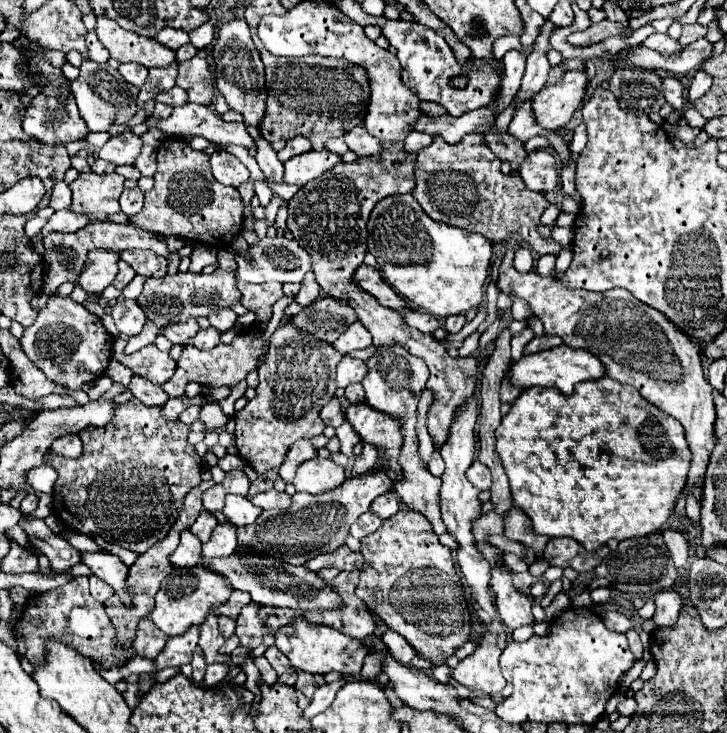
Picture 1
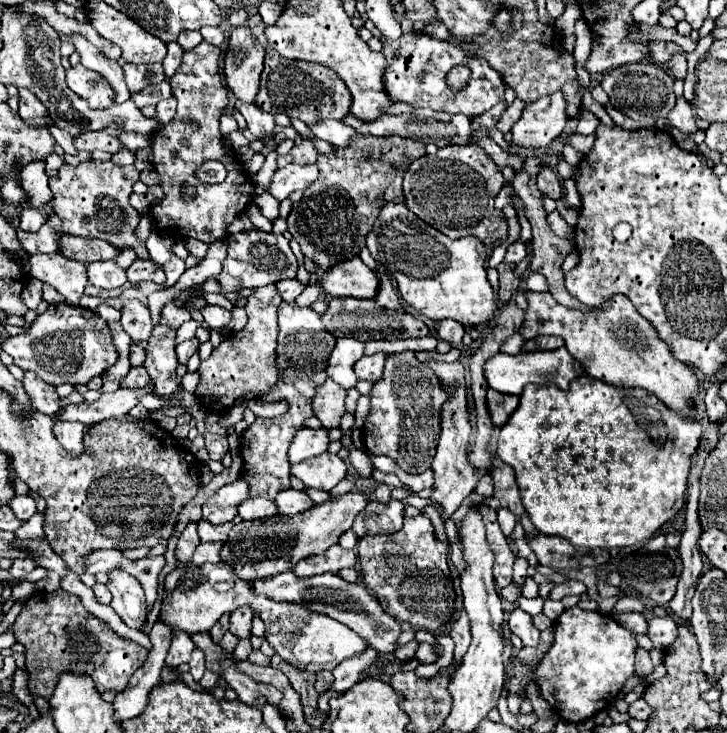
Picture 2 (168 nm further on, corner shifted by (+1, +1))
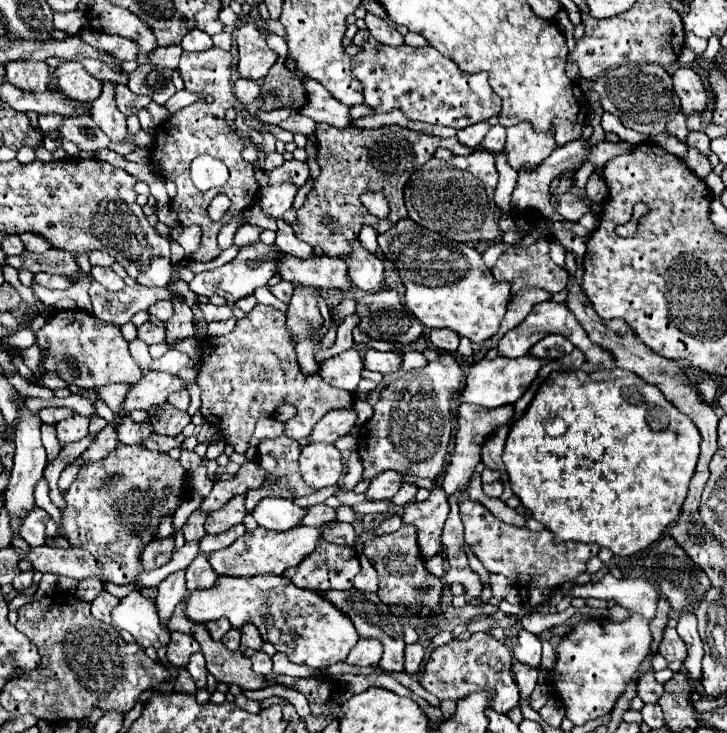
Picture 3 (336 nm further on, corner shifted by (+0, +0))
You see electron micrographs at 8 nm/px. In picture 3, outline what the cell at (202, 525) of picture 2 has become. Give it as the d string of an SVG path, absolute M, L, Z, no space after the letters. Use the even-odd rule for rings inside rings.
M243 523L233 525L231 529L223 531L223 533L217 533L217 535L209 535L209 533L207 533L205 537L201 539L201 543L199 543L199 551L207 555L219 551L231 545L231 543L233 543L237 537L241 537L243 533L245 533Z

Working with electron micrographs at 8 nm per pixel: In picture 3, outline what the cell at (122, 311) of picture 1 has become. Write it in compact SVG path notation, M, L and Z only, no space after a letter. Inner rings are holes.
M143 323L137 327L137 337L141 341L145 341L147 345L153 345L153 343L161 343L165 341L165 327L161 325L153 325L153 323Z

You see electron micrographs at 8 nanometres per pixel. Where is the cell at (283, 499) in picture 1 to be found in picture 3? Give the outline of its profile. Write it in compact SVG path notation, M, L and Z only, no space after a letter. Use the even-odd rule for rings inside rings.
M319 503L319 505L313 505L313 507L307 507L307 513L303 517L303 525L323 525L327 521L335 519L335 511L331 507L327 507L325 503Z

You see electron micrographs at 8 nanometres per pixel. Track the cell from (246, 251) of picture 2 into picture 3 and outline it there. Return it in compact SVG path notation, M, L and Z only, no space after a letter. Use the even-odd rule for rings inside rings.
M253 241L245 247L239 249L237 257L213 271L203 271L203 273L197 273L189 287L191 291L195 291L199 297L211 297L211 295L221 295L225 297L227 301L235 303L237 299L243 299L247 295L253 295L253 291L261 285L267 285L269 279L277 273L277 267L279 267L279 255L283 251L277 247L277 245L267 245L263 241Z

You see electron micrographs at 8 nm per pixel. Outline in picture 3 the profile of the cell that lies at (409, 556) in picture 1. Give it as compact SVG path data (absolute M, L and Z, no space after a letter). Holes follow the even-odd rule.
M403 525L399 531L391 535L381 535L375 539L369 539L363 547L363 555L371 561L379 575L379 599L385 605L399 605L405 609L431 609L435 613L441 605L441 593L443 593L443 583L441 577L433 575L427 571L427 565L423 561L423 555L419 551L417 543L417 527L413 525Z

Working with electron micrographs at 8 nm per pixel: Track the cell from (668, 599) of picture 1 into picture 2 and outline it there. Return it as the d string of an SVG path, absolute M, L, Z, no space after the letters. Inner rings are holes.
M654 616L648 624L650 624L648 636L654 642L654 648L656 650L666 650L676 638L676 622L674 622L674 618L672 616L666 616L666 618Z

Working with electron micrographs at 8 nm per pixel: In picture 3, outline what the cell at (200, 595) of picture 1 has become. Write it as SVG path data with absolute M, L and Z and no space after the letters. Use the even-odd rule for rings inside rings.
M283 575L257 577L221 577L211 589L195 589L185 599L185 615L195 623L209 623L227 617L233 627L255 623L263 641L275 645L277 651L287 653L293 663L303 663L313 669L327 669L343 661L359 641L353 623L317 591L295 587Z

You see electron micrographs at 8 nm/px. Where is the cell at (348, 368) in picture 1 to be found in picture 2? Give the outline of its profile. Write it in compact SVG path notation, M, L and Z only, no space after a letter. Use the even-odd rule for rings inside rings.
M378 352L378 354L374 354L374 356L362 356L362 358L356 362L356 366L354 366L356 376L358 376L360 380L372 380L372 382L376 382L376 380L382 376L386 358L388 358L388 354L382 354L382 352Z

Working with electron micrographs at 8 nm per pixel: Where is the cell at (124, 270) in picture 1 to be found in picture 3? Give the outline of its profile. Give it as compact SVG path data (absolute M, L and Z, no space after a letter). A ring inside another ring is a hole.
M93 267L93 269L91 269L91 275L93 275L105 289L109 289L109 291L121 291L121 289L125 289L123 279L121 279L119 275L115 275L111 267Z

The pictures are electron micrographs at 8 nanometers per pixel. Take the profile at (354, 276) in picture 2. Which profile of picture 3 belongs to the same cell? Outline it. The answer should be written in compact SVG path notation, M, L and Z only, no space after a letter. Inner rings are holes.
M281 255L279 273L285 281L315 287L315 289L341 289L349 291L353 287L347 263L339 257L309 257L297 259L293 255Z

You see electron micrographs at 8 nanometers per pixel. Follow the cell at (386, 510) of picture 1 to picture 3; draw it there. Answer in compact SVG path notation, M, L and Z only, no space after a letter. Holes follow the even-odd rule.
M383 471L383 473L379 473L371 481L365 497L369 501L375 501L375 499L393 499L393 495L399 491L399 487L401 487L399 473L395 473L395 471Z

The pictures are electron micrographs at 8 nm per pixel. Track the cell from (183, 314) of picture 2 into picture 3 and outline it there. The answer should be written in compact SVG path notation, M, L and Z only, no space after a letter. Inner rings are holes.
M157 301L155 305L149 307L149 313L155 315L159 321L167 321L175 311L173 311L173 303L171 301Z

